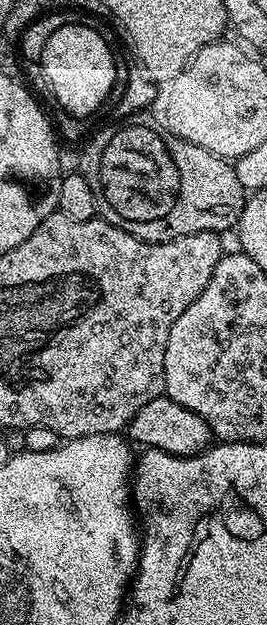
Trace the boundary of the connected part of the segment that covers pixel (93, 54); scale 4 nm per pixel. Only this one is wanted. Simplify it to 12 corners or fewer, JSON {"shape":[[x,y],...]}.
{"shape":[[82,23],[46,37],[55,105],[87,119],[116,81],[113,46]]}

